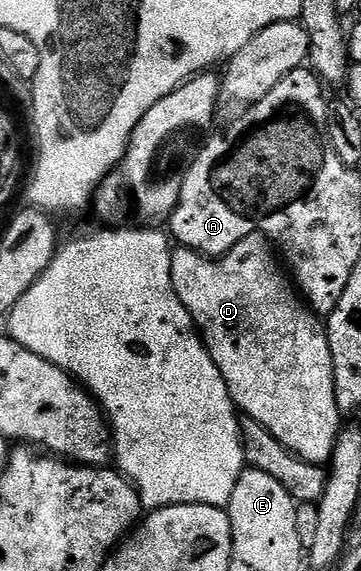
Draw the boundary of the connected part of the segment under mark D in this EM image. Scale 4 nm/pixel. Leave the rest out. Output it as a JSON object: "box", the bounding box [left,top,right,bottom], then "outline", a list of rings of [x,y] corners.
{"box":[171,233,343,463],"outline":[[[252,233],[250,237],[238,243],[230,253],[216,259],[205,257],[202,253],[197,253],[193,249],[186,249],[184,247],[174,248],[172,254],[171,279],[173,280],[175,291],[179,295],[183,307],[187,307],[187,311],[193,317],[193,323],[197,326],[207,347],[207,351],[215,363],[215,367],[219,367],[219,371],[229,388],[229,394],[231,395],[234,406],[244,416],[259,422],[267,432],[275,435],[275,439],[279,439],[279,443],[283,443],[283,447],[287,447],[291,453],[297,454],[304,461],[312,461],[314,463],[328,462],[329,458],[333,455],[333,448],[337,442],[337,434],[343,428],[343,414],[341,408],[337,406],[337,400],[335,399],[335,383],[333,382],[333,364],[331,363],[331,351],[329,350],[329,334],[326,326],[323,324],[322,318],[314,313],[308,304],[295,292],[290,278],[286,276],[282,266],[279,264],[279,257],[275,252],[274,246],[266,238],[262,237],[261,234]]]}

